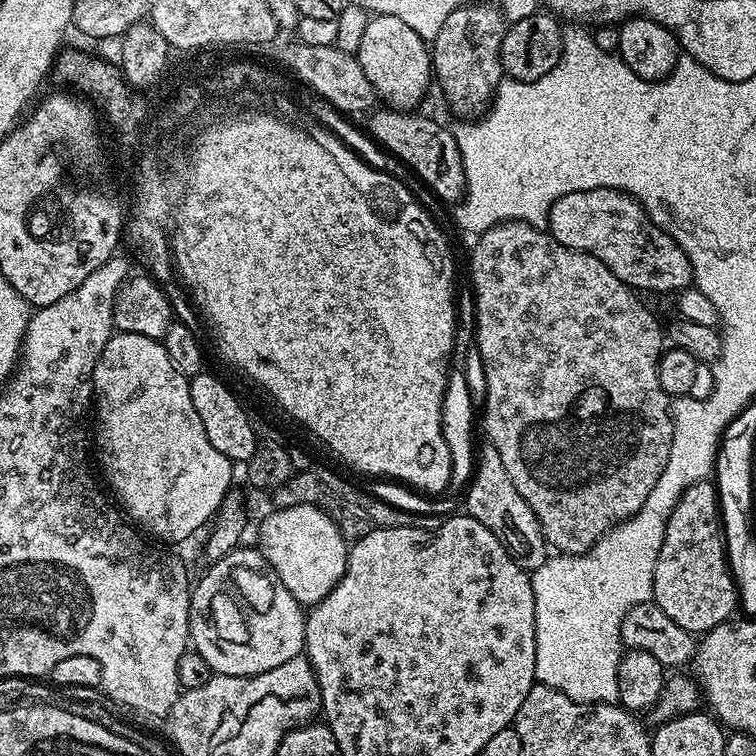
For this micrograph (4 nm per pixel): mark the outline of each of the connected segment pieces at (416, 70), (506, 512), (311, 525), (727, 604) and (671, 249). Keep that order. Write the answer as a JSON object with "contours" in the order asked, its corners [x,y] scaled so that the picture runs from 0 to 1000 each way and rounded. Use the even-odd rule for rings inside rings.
{"contours":[[[[493,20],[484,34],[484,45],[479,45],[479,61],[470,69],[476,78],[479,93],[484,93],[484,103],[489,103],[489,114],[495,114],[499,128],[509,139],[525,146],[549,144],[549,138],[566,122],[566,110],[573,110],[571,70],[562,49],[557,44],[542,40],[532,24]]],[[[642,590],[642,593],[634,594],[630,623],[626,624],[616,647],[618,656],[618,681],[638,690],[638,696],[643,696],[643,701],[648,701],[648,706],[653,706],[653,712],[659,712],[659,717],[664,717],[664,722],[675,733],[675,738],[680,738],[680,743],[685,743],[688,751],[702,759],[708,751],[720,746],[722,716],[712,685],[706,680],[706,675],[701,675],[696,659],[690,659],[690,653],[685,653],[685,648],[680,648],[680,638],[675,638],[675,627],[669,627],[669,616],[664,616],[664,606],[659,606],[656,593]]],[[[409,667],[366,672],[356,679],[344,693],[344,729],[368,759],[373,775],[384,780],[398,802],[419,799],[452,765],[460,742],[462,716],[427,675]]],[[[940,634],[918,638],[897,659],[892,680],[881,690],[881,706],[876,712],[876,728],[870,728],[870,743],[865,749],[865,780],[862,794],[878,808],[881,817],[917,839],[942,835],[944,828],[962,825],[976,804],[974,769],[963,750],[963,731],[958,724],[958,690],[952,687],[952,657]]],[[[787,249],[786,251],[770,251],[769,254],[755,254],[754,257],[749,257],[730,269],[730,275],[725,279],[722,302],[728,311],[731,312],[743,325],[758,328],[766,333],[774,333],[775,336],[780,336],[786,341],[795,344],[823,374],[829,376],[831,380],[837,384],[848,384],[847,381],[853,381],[857,386],[890,386],[890,389],[894,389],[917,374],[915,353],[907,341],[907,336],[902,331],[902,325],[897,325],[897,320],[892,320],[892,315],[888,310],[876,306],[876,303],[860,290],[854,283],[854,278],[843,267],[843,265],[840,265],[840,262],[829,259],[825,254],[819,254],[811,249]]]]}

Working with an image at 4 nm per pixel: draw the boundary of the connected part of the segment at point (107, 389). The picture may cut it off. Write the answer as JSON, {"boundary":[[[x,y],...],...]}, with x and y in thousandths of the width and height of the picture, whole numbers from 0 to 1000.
{"boundary":[[[155,438],[140,452],[140,458],[124,484],[122,517],[126,524],[126,544],[132,544],[132,608],[138,612],[143,640],[153,649],[152,660],[156,667],[156,660],[159,660],[157,671],[167,679],[168,687],[176,694],[189,700],[192,705],[202,704],[212,714],[243,714],[247,709],[257,708],[270,692],[274,694],[291,673],[296,656],[308,644],[307,619],[310,619],[310,614],[308,610],[299,606],[299,601],[288,601],[288,595],[283,595],[283,590],[278,590],[278,579],[272,579],[272,569],[267,569],[267,553],[262,553],[262,542],[257,542],[257,532],[251,532],[251,511],[246,505],[245,497],[235,495],[235,489],[230,489],[230,479],[222,476],[216,454],[204,452],[201,447],[190,446],[188,442]]]}

